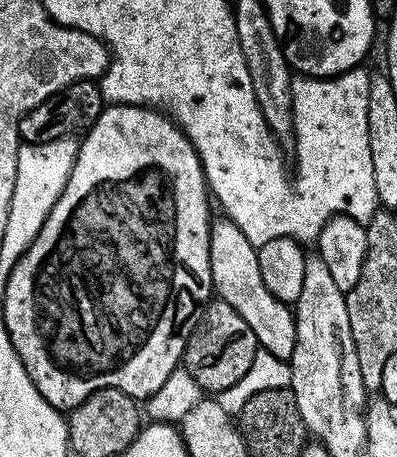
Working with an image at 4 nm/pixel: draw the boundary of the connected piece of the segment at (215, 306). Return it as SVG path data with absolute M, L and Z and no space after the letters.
M214 299L206 306L198 328L190 334L190 342L182 353L181 364L203 394L217 395L239 383L248 374L259 348L256 335L252 335L252 327L248 327L248 323L244 323L240 314L232 311L226 301Z

